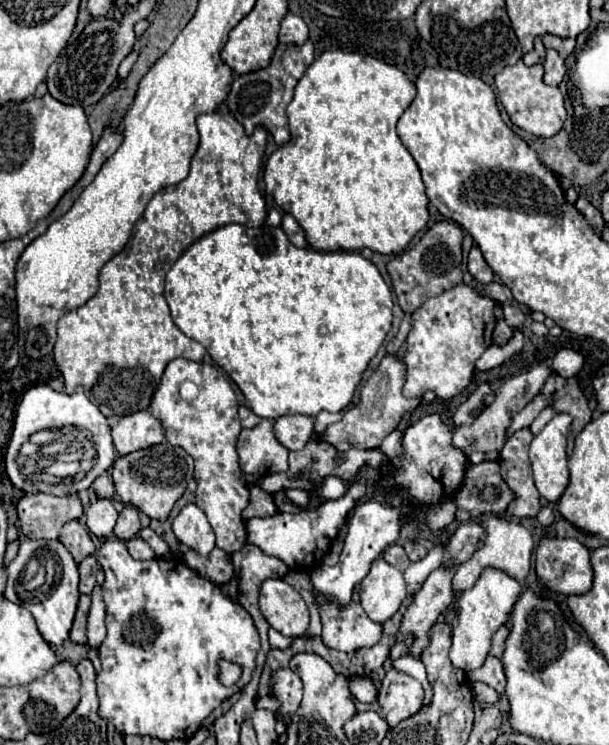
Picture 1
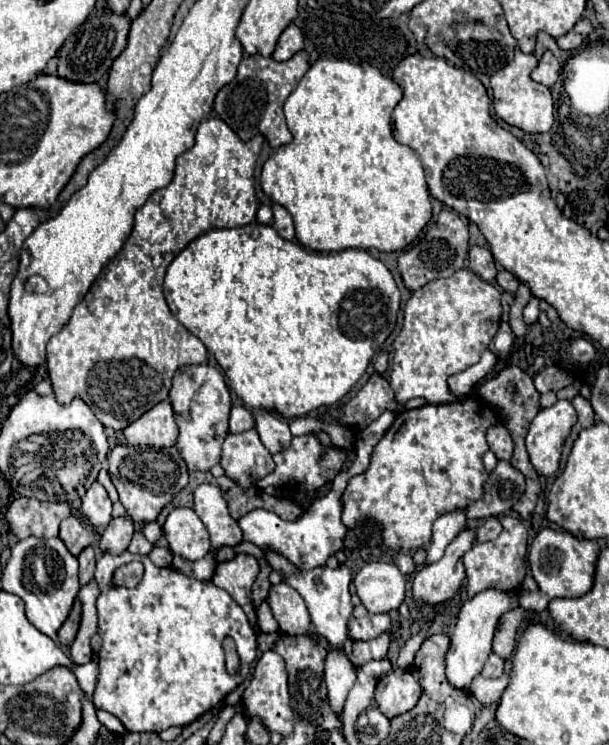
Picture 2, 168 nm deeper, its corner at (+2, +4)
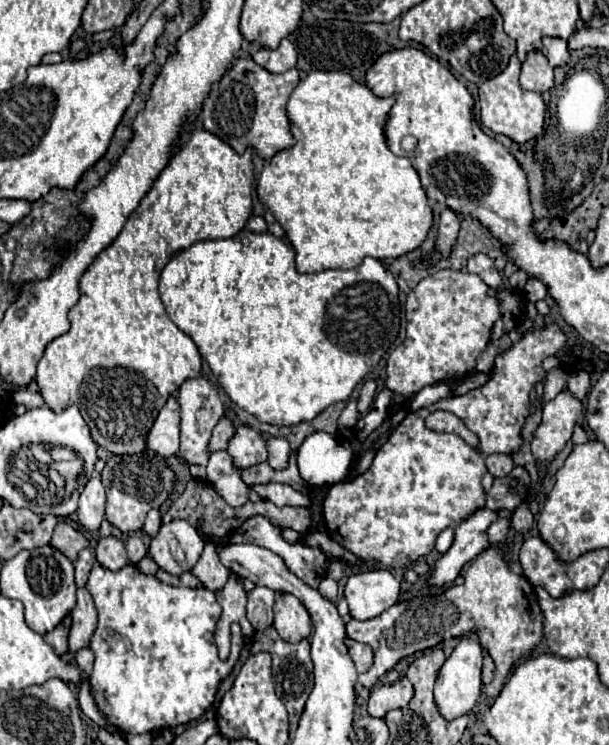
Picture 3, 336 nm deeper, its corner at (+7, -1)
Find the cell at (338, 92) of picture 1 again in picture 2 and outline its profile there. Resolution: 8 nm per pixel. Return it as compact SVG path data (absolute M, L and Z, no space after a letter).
M345 59L315 61L287 97L285 119L293 141L275 149L263 163L261 187L291 213L303 247L321 253L343 249L401 251L431 221L431 201L419 157L407 145L397 143L391 131L391 111L401 97L403 89L381 69Z

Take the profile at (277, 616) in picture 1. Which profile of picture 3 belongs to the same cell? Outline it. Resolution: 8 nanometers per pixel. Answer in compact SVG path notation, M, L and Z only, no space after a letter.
M278 594L274 602L274 628L282 640L296 644L312 634L312 620L296 596Z

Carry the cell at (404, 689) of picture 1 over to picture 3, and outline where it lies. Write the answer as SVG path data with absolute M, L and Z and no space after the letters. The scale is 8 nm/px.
M402 676L398 682L394 684L384 684L380 688L374 688L370 692L370 700L368 700L368 712L374 718L384 718L386 712L394 710L394 708L404 708L410 698L414 696L412 684L406 676Z

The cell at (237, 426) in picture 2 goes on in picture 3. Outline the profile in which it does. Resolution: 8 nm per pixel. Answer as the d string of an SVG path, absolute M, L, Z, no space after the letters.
M224 416L224 418L216 424L216 428L214 428L214 432L212 432L212 438L210 438L210 444L208 444L208 452L226 450L226 444L228 444L228 440L232 438L232 434L234 434L234 426L232 426L230 418Z

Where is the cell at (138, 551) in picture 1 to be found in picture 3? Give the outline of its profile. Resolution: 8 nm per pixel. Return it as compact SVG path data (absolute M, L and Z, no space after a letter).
M130 534L130 536L126 538L126 550L128 550L128 558L130 558L132 564L136 564L138 560L142 560L142 558L148 554L148 550L146 550L146 546L144 546L144 542L140 540L138 534Z

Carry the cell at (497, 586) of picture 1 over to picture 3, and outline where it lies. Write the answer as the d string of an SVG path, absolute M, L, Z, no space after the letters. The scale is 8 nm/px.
M476 636L464 638L458 642L450 658L444 662L442 670L438 672L436 686L434 686L434 700L438 704L438 710L442 712L444 720L456 720L458 716L470 714L476 700L480 698L482 692L482 680L480 680L480 670L482 670L482 646Z

